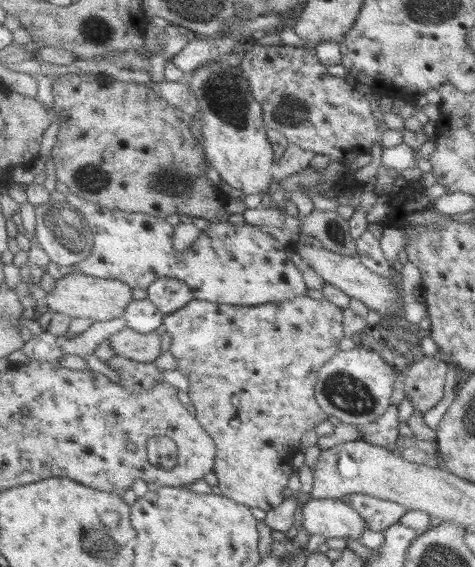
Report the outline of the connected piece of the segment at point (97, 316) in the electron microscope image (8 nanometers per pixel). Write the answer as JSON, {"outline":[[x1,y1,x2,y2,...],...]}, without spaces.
{"outline":[[70,273,55,284,55,289,44,300,53,313,63,312,75,318,104,322,123,318,128,307,134,302,134,290,127,282,98,278,86,273]]}

